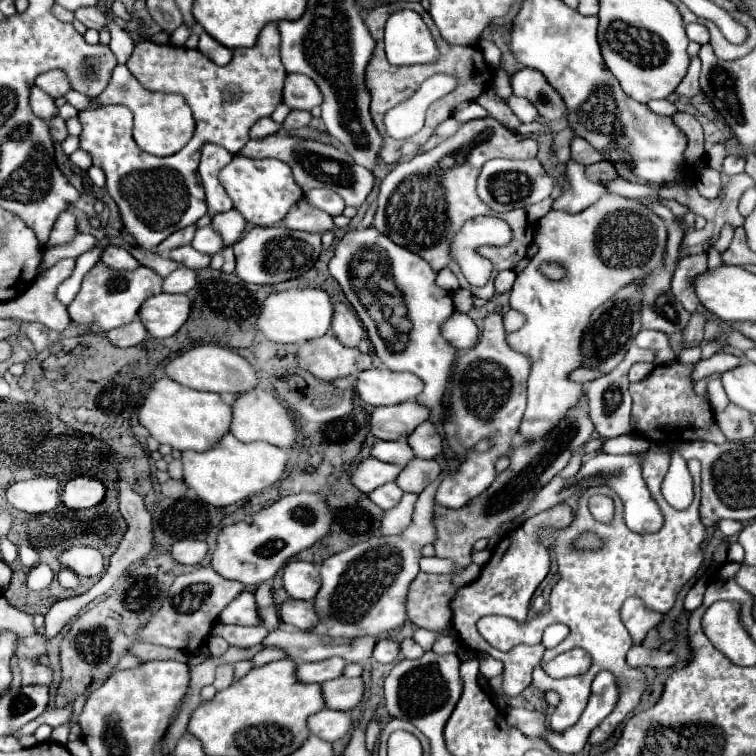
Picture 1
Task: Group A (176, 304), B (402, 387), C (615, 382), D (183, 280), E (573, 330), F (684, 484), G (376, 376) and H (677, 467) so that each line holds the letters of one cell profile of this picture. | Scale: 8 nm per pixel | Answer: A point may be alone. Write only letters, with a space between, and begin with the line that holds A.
A
B G
C
D
E
F H

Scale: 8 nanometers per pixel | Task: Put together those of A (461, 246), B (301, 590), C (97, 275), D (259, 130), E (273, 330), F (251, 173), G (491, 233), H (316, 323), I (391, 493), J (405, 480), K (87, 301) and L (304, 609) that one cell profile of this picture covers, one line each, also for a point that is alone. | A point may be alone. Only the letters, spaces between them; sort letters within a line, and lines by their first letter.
A G
B
C K
D
E H
F
I
J
L

